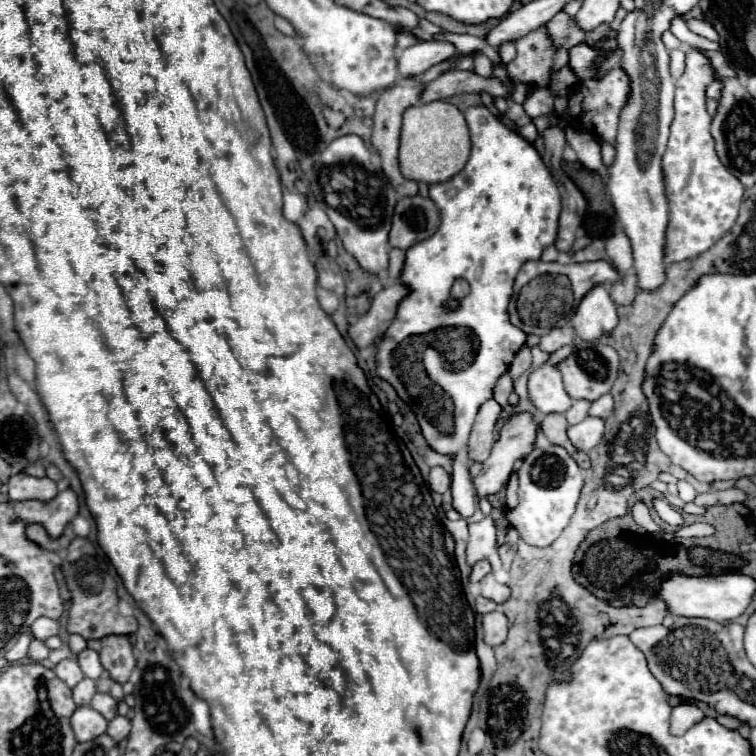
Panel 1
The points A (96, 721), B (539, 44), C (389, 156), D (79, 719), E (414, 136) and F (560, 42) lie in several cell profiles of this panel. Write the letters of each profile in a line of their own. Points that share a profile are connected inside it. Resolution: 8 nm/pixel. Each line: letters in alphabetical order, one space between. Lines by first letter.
A D
B
C
E
F

